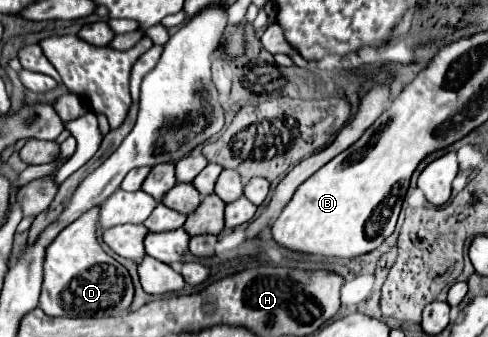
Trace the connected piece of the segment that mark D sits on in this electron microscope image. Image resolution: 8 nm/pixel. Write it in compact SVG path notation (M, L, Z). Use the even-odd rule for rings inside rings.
M99 206L87 210L65 226L61 234L47 246L43 262L43 286L39 306L47 316L69 316L69 318L103 318L125 314L133 300L133 282L125 266L113 260L99 246L97 240Z

